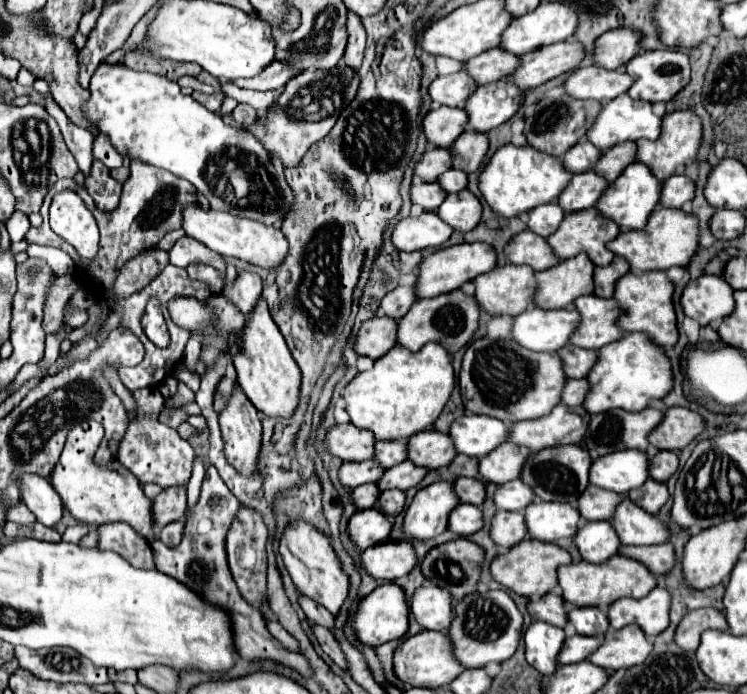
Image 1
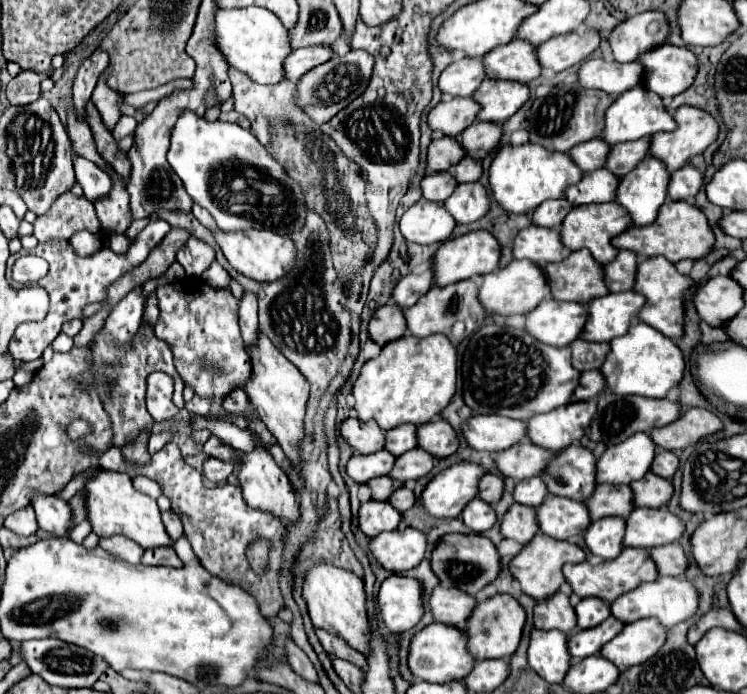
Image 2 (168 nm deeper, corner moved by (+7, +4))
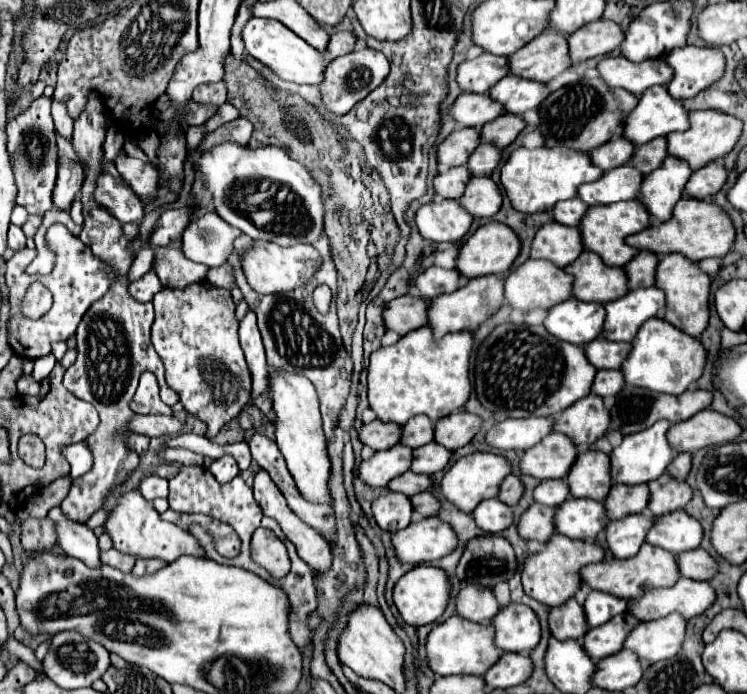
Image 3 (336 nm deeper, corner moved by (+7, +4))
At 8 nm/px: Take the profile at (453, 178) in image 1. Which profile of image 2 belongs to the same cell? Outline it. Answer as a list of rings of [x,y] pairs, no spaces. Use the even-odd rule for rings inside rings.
[[[465,156],[459,164],[455,164],[451,168],[451,174],[455,174],[455,178],[457,178],[459,184],[463,184],[463,182],[475,182],[481,176],[481,166],[475,160],[471,160],[469,156]]]

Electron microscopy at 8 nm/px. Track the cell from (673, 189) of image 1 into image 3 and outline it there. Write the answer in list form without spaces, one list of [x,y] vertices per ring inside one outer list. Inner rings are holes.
[[[711,162],[709,166],[699,168],[691,174],[691,178],[685,186],[685,194],[711,202],[715,198],[715,194],[725,186],[727,176],[729,176],[729,172],[725,170],[723,164]]]

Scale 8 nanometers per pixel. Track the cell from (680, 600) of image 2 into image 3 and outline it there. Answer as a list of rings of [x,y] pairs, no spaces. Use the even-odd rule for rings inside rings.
[[[679,578],[671,588],[647,590],[641,598],[629,600],[629,612],[639,620],[657,620],[671,612],[691,620],[703,614],[715,602],[715,590],[709,582]]]

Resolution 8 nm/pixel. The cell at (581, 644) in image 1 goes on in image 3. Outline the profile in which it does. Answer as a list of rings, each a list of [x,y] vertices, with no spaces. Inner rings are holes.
[[[629,612],[619,614],[599,628],[589,628],[589,632],[583,638],[583,648],[593,658],[593,662],[607,658],[611,654],[617,654],[623,648],[627,634],[637,624],[639,624],[639,620],[635,616],[631,616]]]

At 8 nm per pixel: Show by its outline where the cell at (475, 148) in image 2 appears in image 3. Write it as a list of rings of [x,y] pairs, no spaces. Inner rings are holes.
[[[503,114],[497,120],[485,124],[481,128],[481,140],[491,142],[499,148],[509,146],[523,130],[525,130],[525,120],[517,114]]]

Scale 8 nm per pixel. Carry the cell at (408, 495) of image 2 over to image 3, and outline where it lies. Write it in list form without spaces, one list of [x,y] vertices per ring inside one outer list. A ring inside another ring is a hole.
[[[431,492],[415,494],[415,496],[411,498],[411,504],[413,504],[413,508],[415,508],[419,514],[423,514],[423,516],[435,516],[435,514],[439,514],[439,510],[441,510],[441,500],[439,500],[435,494],[431,494]]]

